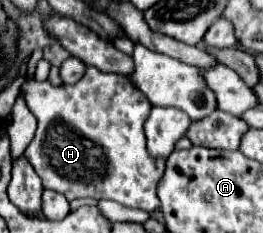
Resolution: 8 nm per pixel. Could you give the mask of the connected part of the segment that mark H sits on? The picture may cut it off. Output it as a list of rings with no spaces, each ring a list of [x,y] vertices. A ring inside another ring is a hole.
[[[88,67],[84,77],[76,85],[52,85],[50,81],[24,81],[22,97],[26,99],[28,109],[38,121],[38,131],[32,143],[26,147],[24,157],[34,167],[38,177],[42,179],[44,189],[52,189],[62,193],[68,201],[78,197],[94,197],[94,199],[112,199],[126,207],[136,207],[148,213],[160,209],[160,199],[156,195],[156,185],[164,173],[166,159],[150,157],[146,149],[144,121],[152,109],[150,101],[132,87],[124,75],[102,73],[96,67]]]

